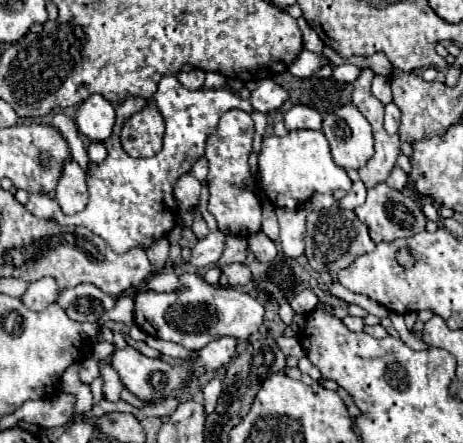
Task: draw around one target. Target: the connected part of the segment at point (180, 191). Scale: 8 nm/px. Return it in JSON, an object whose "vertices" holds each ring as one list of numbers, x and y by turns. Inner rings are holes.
{"vertices":[[183,174,183,176,177,180,177,184,175,184,175,198,177,198,181,210,187,210,187,208,197,206,201,186,203,186,203,184,201,184,197,178,193,178,191,174]]}

